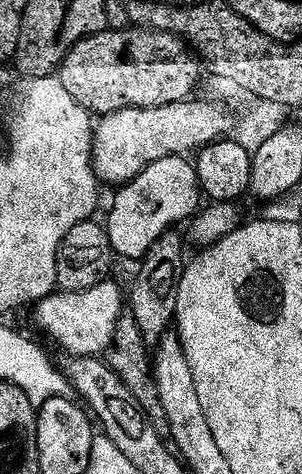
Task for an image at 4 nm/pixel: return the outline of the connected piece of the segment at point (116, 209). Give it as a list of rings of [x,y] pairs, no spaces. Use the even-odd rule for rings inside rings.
[[[186,156],[157,159],[157,163],[145,167],[141,175],[127,182],[116,193],[119,194],[111,205],[111,214],[105,220],[105,228],[112,250],[123,257],[141,259],[149,247],[161,239],[163,233],[178,226],[175,225],[178,221],[186,222],[194,218],[201,209],[199,176],[194,164]]]

